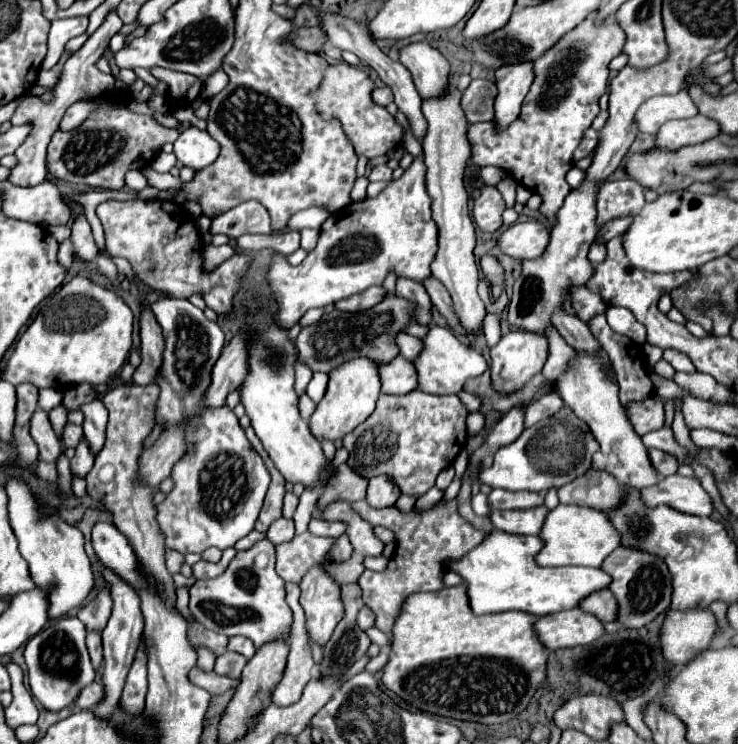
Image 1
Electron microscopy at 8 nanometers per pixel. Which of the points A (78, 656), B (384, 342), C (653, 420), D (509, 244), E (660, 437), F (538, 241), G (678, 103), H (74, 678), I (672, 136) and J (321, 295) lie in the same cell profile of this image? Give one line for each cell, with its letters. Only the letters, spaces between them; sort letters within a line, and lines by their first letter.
A H
B
C
D F
E
G
I
J

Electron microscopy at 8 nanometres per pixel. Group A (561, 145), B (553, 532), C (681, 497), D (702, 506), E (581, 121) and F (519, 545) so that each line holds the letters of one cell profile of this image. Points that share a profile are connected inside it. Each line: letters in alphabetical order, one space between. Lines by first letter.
A E
B
C D
F

